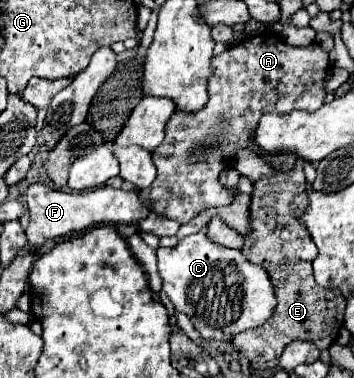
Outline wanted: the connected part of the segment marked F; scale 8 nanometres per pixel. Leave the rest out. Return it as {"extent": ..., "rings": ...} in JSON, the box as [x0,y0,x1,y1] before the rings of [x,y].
{"extent":[25,185,151,249],"rings":[[[29,185],[27,195],[25,195],[27,207],[29,207],[29,227],[27,227],[27,241],[29,249],[41,247],[47,239],[57,239],[67,233],[75,231],[85,231],[95,225],[109,225],[109,223],[137,223],[145,219],[151,209],[139,199],[139,189],[133,191],[123,191],[123,189],[113,189],[113,187],[99,187],[99,189],[87,189],[83,193],[67,193],[53,189],[49,185]]]}

